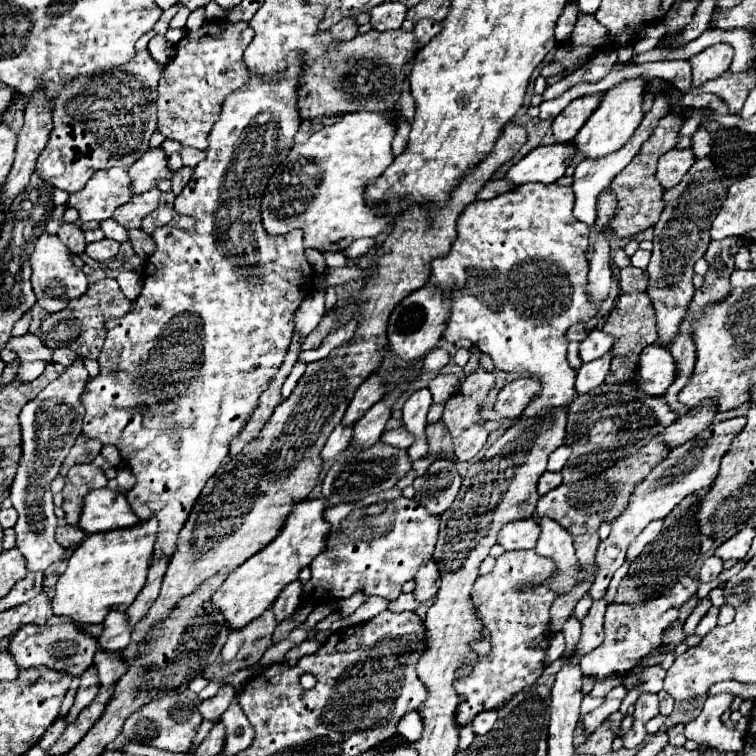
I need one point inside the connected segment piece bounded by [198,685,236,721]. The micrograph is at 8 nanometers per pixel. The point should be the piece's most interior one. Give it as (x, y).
(211, 709)

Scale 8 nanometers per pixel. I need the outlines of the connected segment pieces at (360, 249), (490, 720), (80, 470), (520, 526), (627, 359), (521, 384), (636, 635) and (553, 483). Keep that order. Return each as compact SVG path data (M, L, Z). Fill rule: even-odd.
M356 239L356 241L344 251L344 255L346 255L346 257L362 257L362 255L366 255L372 247L374 247L374 239Z
M482 711L482 713L478 713L478 715L474 717L474 723L472 723L474 733L476 733L476 735L488 733L488 731L494 727L496 719L498 719L498 717L496 717L496 711Z
M92 463L90 465L76 465L68 471L66 483L62 489L62 495L64 495L62 509L64 509L70 525L76 525L80 519L84 495L92 489L106 487L106 483L108 483L108 479L106 479L104 471Z
M530 517L530 519L506 523L500 529L498 545L502 545L504 549L534 549L538 537L540 537L538 521Z
M624 267L620 269L620 295L616 301L616 307L608 315L602 331L610 333L614 337L614 359L610 373L606 377L606 383L626 383L634 375L634 367L638 363L638 355L646 345L652 345L658 335L656 335L656 321L654 321L654 309L652 301L646 295L646 275L638 267Z
M520 377L514 381L508 381L500 393L498 401L494 403L494 411L504 419L520 419L522 411L530 405L530 401L538 395L542 389L542 383L534 377Z
M684 575L680 577L680 581L670 589L670 593L656 597L652 601L648 601L646 605L618 605L618 603L610 603L606 609L606 617L604 617L604 629L606 629L606 639L602 641L602 645L598 645L594 651L582 655L580 659L580 669L584 675L592 675L594 679L604 679L616 673L626 675L632 667L638 665L638 661L648 655L652 649L662 645L662 631L666 627L670 627L676 619L678 619L678 609L682 603L686 603L698 589L698 581L692 575ZM626 625L628 633L622 641L614 639L614 631ZM608 629L612 633L608 633Z
M546 471L546 473L540 477L540 481L538 481L538 493L540 493L540 495L546 495L550 489L558 487L560 483L562 483L562 475L560 475L560 473L550 473L550 471Z

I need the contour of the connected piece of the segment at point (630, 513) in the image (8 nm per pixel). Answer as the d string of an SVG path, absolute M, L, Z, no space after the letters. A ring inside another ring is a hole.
M741 416L726 419L720 423L712 423L712 427L702 431L702 435L690 439L686 445L674 447L658 465L652 467L650 475L646 475L646 479L642 483L638 483L638 487L634 487L634 495L630 495L630 505L626 507L626 511L622 511L622 515L618 515L618 519L614 519L608 539L600 541L600 545L598 545L598 551L596 551L598 573L596 573L594 585L590 587L592 599L598 599L604 595L612 575L624 563L630 543L642 533L642 529L652 519L664 519L686 495L692 495L694 491L708 487L716 479L722 455L730 449L734 435L742 431L746 422L747 418Z

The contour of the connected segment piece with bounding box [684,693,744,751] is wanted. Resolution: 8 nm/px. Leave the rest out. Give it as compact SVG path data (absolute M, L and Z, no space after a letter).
M720 693L708 697L704 703L702 713L686 723L684 735L700 745L708 745L710 749L718 751L742 751L744 748L744 734L735 729L729 729L720 720L720 715L730 707L732 695Z

